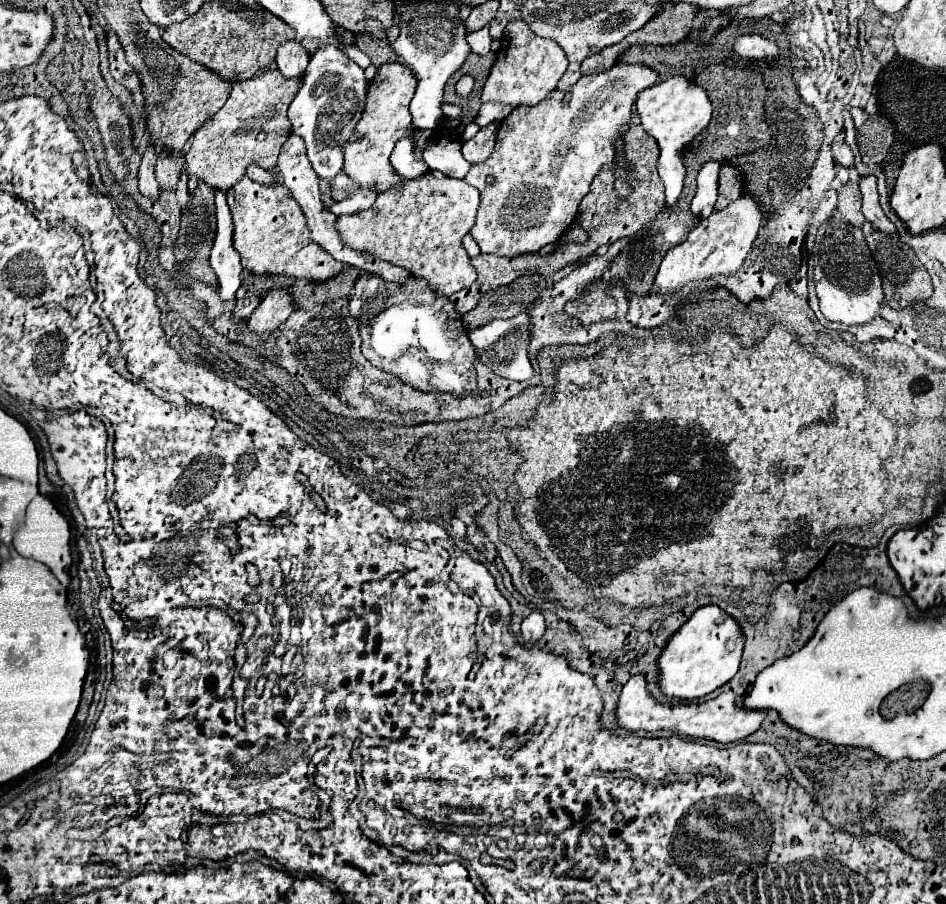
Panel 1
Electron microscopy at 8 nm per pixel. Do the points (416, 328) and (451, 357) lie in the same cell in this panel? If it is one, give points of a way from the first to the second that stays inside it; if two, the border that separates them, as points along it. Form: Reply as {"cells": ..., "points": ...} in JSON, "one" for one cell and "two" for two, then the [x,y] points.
{"cells":"one","points":[[434,341]]}

